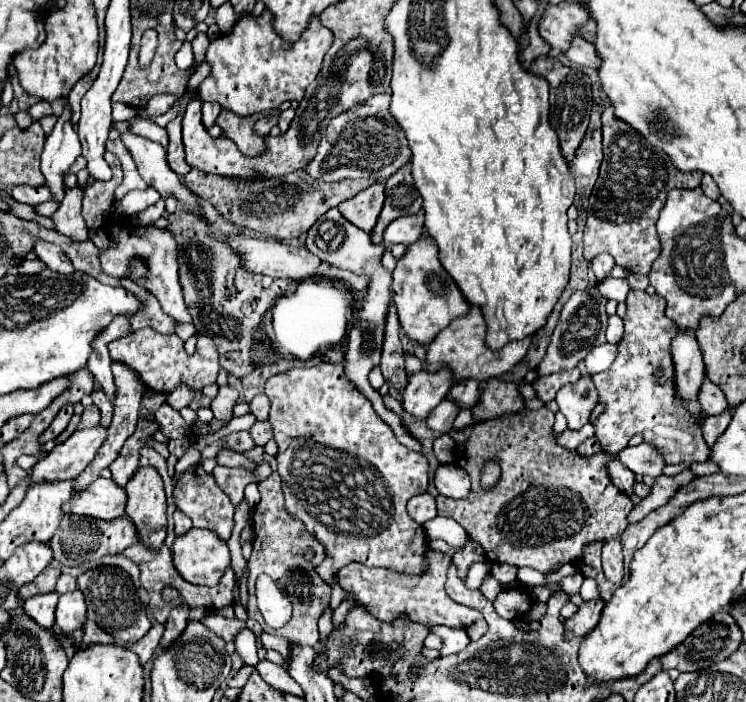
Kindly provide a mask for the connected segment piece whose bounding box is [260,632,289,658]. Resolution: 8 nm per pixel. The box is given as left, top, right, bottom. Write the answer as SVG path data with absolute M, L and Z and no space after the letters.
M262 632L260 635L260 641L266 649L276 650L283 658L287 658L289 654L289 642L286 639Z

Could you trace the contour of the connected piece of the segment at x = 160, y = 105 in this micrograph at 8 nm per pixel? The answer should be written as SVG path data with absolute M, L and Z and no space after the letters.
M158 94L158 96L154 96L148 102L148 106L144 108L142 114L146 114L146 116L160 116L160 114L168 112L174 104L176 104L176 96L174 94Z

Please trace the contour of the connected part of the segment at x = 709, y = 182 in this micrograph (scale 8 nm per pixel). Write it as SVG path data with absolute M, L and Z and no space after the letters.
M704 176L704 178L702 178L702 186L700 186L700 188L704 190L704 194L706 194L708 198L712 198L712 200L718 200L720 192L718 192L718 186L716 186L716 182L714 182L710 176Z

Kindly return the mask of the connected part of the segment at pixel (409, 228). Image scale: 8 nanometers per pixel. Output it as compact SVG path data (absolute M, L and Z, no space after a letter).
M412 214L412 216L400 216L392 220L384 232L384 244L394 246L394 244L412 244L420 238L424 226L424 216L422 214Z

